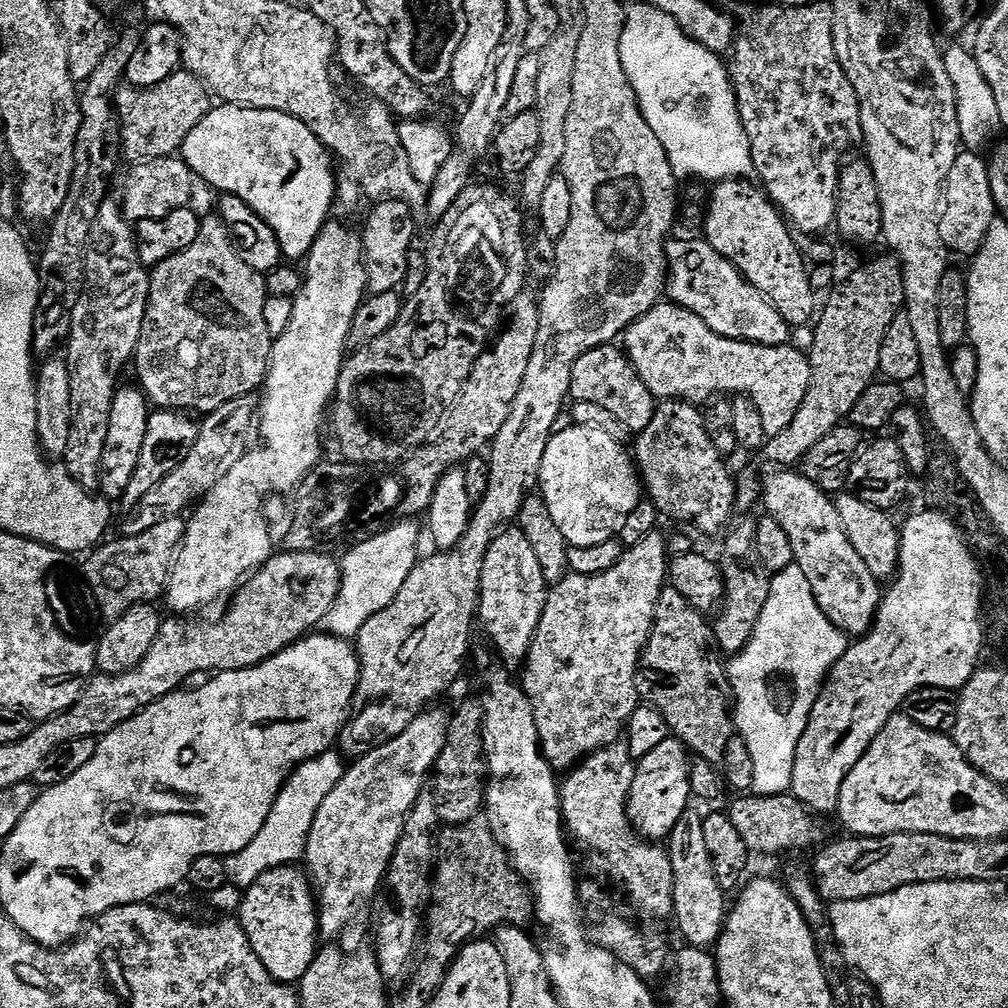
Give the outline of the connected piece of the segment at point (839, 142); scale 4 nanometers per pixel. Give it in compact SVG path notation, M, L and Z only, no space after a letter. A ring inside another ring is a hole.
M776 2L776 4L744 4L737 12L734 12L734 16L738 21L738 31L735 33L731 53L726 60L726 67L729 76L732 77L732 88L736 92L738 112L742 118L742 126L746 130L746 138L750 138L750 150L752 151L752 161L756 167L756 176L769 199L797 231L805 232L811 236L820 236L827 228L831 229L836 222L836 199L838 198L840 169L849 155L847 152L855 144L859 145L864 138L864 130L860 125L860 99L854 86L850 86L850 82L842 70L842 62L838 62L838 54L834 48L836 15L831 3L828 2L824 2L824 4L805 2L802 6L794 6L793 8L786 8L783 3Z

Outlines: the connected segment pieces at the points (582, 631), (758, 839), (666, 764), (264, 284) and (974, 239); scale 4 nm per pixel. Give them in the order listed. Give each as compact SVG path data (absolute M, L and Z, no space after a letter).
M663 531L646 534L633 548L625 548L622 558L606 574L577 576L569 574L559 584L548 588L542 622L534 634L534 642L523 665L522 687L534 710L541 752L556 772L571 771L585 757L617 743L629 718L634 714L638 697L636 672L652 627L656 621L658 598L668 580L668 540Z
M740 794L735 797L729 808L726 808L726 815L730 822L734 822L734 827L738 830L738 835L742 837L742 842L746 842L749 853L761 852L764 856L776 856L779 852L783 854L803 853L806 849L815 849L825 843L823 819L817 818L801 800L797 800L791 794L783 796L758 796L755 794Z
M670 738L666 742L650 750L646 758L636 765L636 777L630 786L628 795L628 823L638 836L649 842L664 842L669 839L678 826L678 818L689 811L688 800L693 799L690 790L690 753L681 740Z
M205 215L193 244L151 269L148 282L150 294L134 368L136 364L138 384L149 405L160 410L207 414L234 398L252 396L255 388L256 391L263 389L274 339L270 330L266 330L268 282L265 273L255 272L242 262L219 215Z
M961 151L948 175L946 203L940 213L942 242L948 247L949 253L956 255L957 252L960 256L971 258L982 246L986 230L990 230L990 222L997 216L996 203L990 190L987 159L975 152Z

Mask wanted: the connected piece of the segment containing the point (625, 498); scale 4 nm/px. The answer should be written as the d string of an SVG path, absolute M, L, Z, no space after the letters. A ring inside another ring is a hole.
M579 426L567 427L561 427L553 432L546 446L538 492L544 497L554 523L558 526L558 530L562 530L569 546L598 546L598 542L619 537L622 526L626 526L626 518L630 510L634 510L634 506L638 506L642 498L642 481L629 449L627 452L621 441L610 438L606 430Z

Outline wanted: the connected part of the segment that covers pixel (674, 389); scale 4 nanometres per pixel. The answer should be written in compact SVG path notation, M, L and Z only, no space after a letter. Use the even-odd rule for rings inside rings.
M671 302L655 304L649 312L642 314L642 318L635 320L622 337L622 348L628 361L636 367L637 374L642 382L646 382L650 394L657 401L686 400L700 406L721 394L745 396L754 402L754 406L758 406L768 436L779 434L790 426L790 422L794 422L794 414L798 414L798 406L802 406L802 398L806 398L806 390L810 386L812 367L807 355L792 347L791 343L762 346L714 334L714 330L710 330L710 326L706 326L698 314Z

